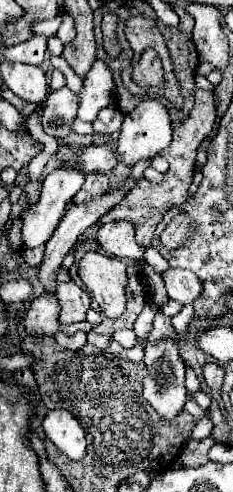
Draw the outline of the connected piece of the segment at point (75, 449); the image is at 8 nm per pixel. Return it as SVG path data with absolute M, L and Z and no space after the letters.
M51 410L43 418L45 436L69 458L79 460L85 454L85 432L77 418L67 410Z

